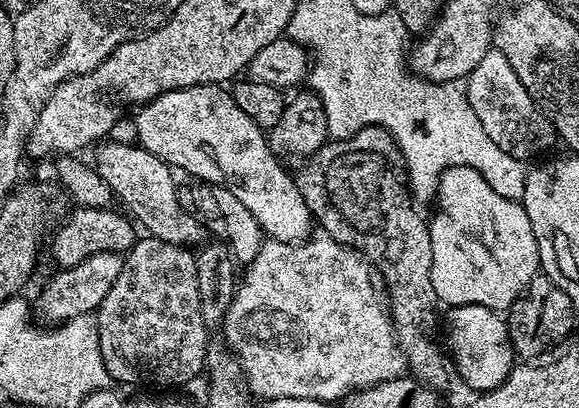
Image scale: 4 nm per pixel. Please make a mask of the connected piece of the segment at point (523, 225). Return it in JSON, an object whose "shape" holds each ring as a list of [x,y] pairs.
{"shape":[[[452,166],[441,173],[436,206],[437,211],[427,225],[431,242],[430,278],[438,303],[446,307],[479,304],[498,312],[508,311],[531,280],[538,277],[541,265],[535,232],[531,232],[531,220],[527,220],[524,206],[520,201],[499,196],[479,171],[470,166]]]}

